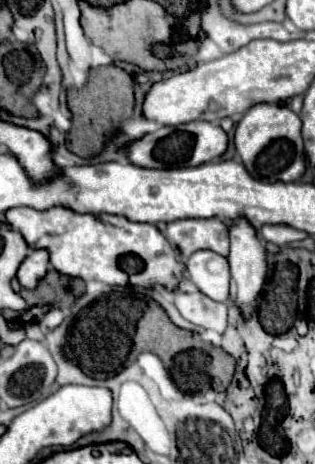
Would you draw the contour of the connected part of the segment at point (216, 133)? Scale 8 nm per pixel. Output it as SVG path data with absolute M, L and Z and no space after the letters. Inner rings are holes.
M192 121L178 127L162 127L154 133L144 135L140 141L132 143L128 149L128 159L134 165L150 169L174 169L174 167L196 167L218 159L228 147L228 135L220 125L206 121Z

